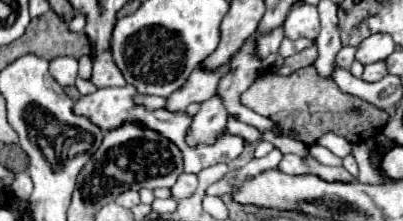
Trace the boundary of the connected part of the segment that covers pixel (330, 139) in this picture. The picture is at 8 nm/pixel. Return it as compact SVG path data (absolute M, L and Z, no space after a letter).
M333 132L323 134L323 136L317 140L317 144L329 148L329 150L331 150L335 156L339 156L339 158L345 158L345 156L351 152L351 144L349 144L345 138L341 138L341 136L333 134Z

